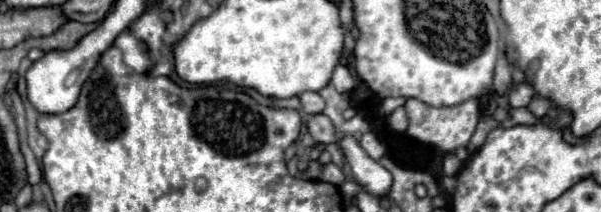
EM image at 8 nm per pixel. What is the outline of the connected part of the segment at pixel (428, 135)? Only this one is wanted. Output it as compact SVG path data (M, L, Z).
M409 99L405 103L405 107L407 107L407 115L409 115L407 133L421 143L435 145L443 153L453 153L457 147L465 147L469 143L471 135L475 133L477 121L481 119L479 99L469 99L469 101L463 101L461 105L451 105L451 107L431 107L419 99Z

